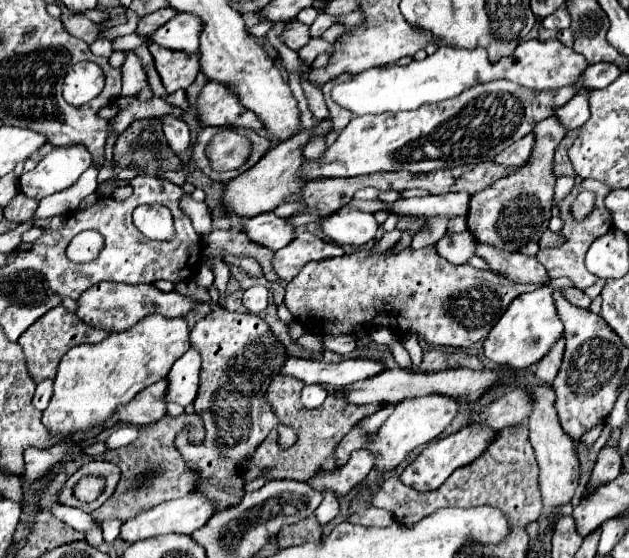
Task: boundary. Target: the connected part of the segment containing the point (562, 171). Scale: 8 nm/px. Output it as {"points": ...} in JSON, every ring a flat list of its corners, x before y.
{"points":[[560,142,558,148,556,148,556,158,554,158,554,174,556,176,570,176,570,178,578,180,578,176,572,170,572,162,570,162,566,152,568,152,568,146,564,142]]}

